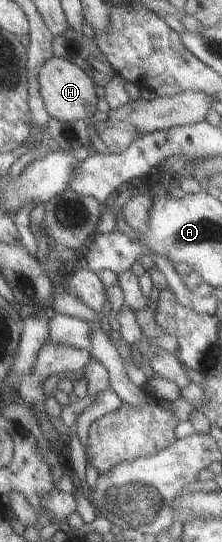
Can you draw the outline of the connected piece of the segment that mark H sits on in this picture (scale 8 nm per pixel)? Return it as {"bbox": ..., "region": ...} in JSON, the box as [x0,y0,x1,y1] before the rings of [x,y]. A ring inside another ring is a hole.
{"bbox":[37,56,97,122],"region":[[[52,56],[47,59],[38,70],[37,80],[39,94],[43,99],[43,106],[50,118],[63,122],[74,120],[88,120],[96,111],[97,97],[94,94],[93,81],[76,64],[69,60]]]}

